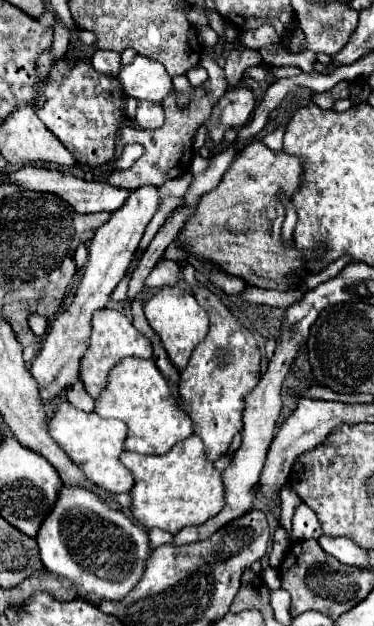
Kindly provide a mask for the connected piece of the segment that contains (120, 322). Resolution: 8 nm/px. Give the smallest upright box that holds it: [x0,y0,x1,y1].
[80,308,152,398]

